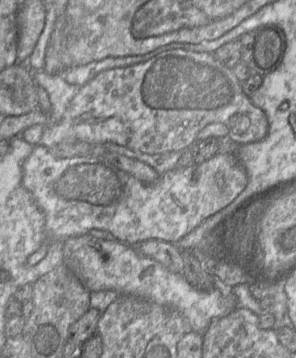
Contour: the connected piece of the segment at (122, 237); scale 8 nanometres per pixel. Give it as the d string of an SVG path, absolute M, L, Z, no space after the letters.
M35 145L23 164L22 183L44 215L46 238L39 249L29 256L28 265L34 266L44 259L50 243L84 235L92 229L107 230L116 240L128 245L138 245L151 239L176 243L208 217L228 206L248 183L246 170L234 153L217 153L203 163L175 168L160 175L155 183L146 184L103 156L57 158L48 147Z

